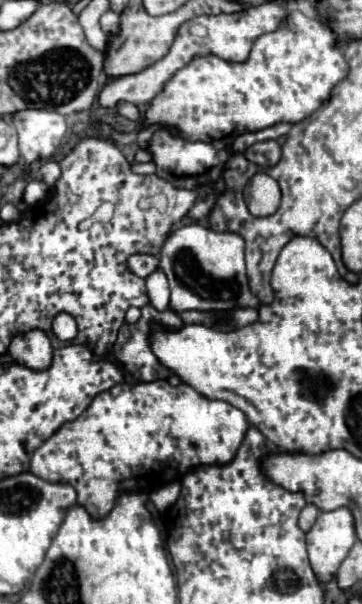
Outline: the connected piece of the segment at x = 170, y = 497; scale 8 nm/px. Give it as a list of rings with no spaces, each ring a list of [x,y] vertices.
[[[174,481],[174,483],[168,483],[166,487],[150,493],[150,501],[154,503],[154,507],[158,511],[164,511],[166,507],[172,507],[172,503],[175,504],[178,499],[178,493],[180,493],[180,485]]]

